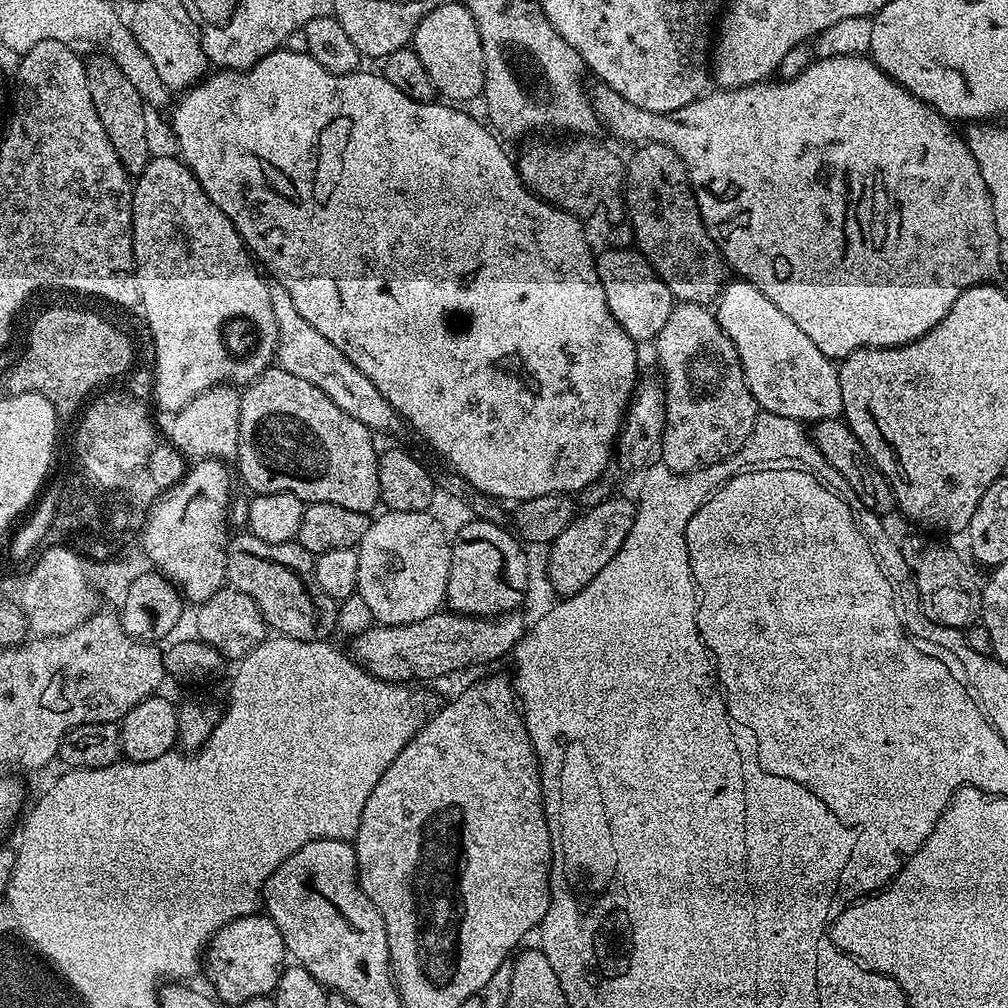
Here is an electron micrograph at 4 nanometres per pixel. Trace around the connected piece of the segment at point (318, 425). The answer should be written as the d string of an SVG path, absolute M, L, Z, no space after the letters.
M269 366L257 380L253 380L243 389L240 397L240 429L238 430L238 450L235 459L240 460L240 476L248 483L249 493L252 494L289 492L308 504L330 502L334 506L346 506L346 510L371 513L372 507L380 504L380 487L378 486L380 462L378 447L376 448L376 444L372 440L375 440L374 433L366 426L362 426L362 422L358 422L358 418L350 418L350 414L346 414L346 410L338 410L338 406L334 406L334 402L330 402L330 398L326 398L326 394L322 394L322 390L318 390L318 386L310 386L310 382L298 378L295 374L286 374L286 370L282 370L278 366Z

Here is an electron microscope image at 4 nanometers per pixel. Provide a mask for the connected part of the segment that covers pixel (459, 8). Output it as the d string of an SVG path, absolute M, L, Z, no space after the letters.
M445 2L422 22L418 22L410 45L412 51L422 58L430 82L434 82L437 93L448 102L464 102L481 95L484 90L484 59L482 58L482 38L478 38L478 26L468 8L462 2Z

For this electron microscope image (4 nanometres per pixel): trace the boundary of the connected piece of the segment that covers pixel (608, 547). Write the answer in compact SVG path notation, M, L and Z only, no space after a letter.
M613 495L601 505L577 515L562 534L547 549L548 552L548 580L552 588L557 592L557 597L567 598L578 594L618 554L622 542L626 542L626 534L630 534L630 526L634 526L636 517L635 503L630 499L623 500L622 497Z

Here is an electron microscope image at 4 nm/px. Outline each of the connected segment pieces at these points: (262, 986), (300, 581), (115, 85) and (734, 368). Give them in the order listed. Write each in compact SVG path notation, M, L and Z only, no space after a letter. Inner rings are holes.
M267 914L239 916L237 920L223 924L209 940L202 957L202 968L205 973L208 971L215 999L236 1006L243 1006L250 998L272 996L285 967L282 934L278 934L278 926L274 926Z
M251 534L233 535L226 545L226 580L229 585L242 594L250 594L262 610L262 618L273 633L289 636L302 642L322 640L322 634L314 639L314 618L310 616L308 600L314 595L310 581L314 576L314 566L294 564L304 548L299 542L275 544L262 542ZM286 572L302 572L306 578L286 578Z
M97 54L87 57L84 69L90 86L90 98L94 98L98 122L102 122L102 130L106 130L110 146L114 146L114 154L118 154L118 162L122 162L129 177L140 176L142 170L146 170L154 152L148 145L148 116L144 113L144 100L138 94L138 90L130 86L130 78L126 78L126 74L118 70L118 66L109 56Z
M677 303L666 318L666 326L662 326L656 335L654 347L656 360L664 371L665 422L658 447L659 459L675 472L693 472L696 468L705 468L707 464L717 464L727 456L733 456L746 438L750 438L758 407L747 388L735 347L715 315L703 304Z

